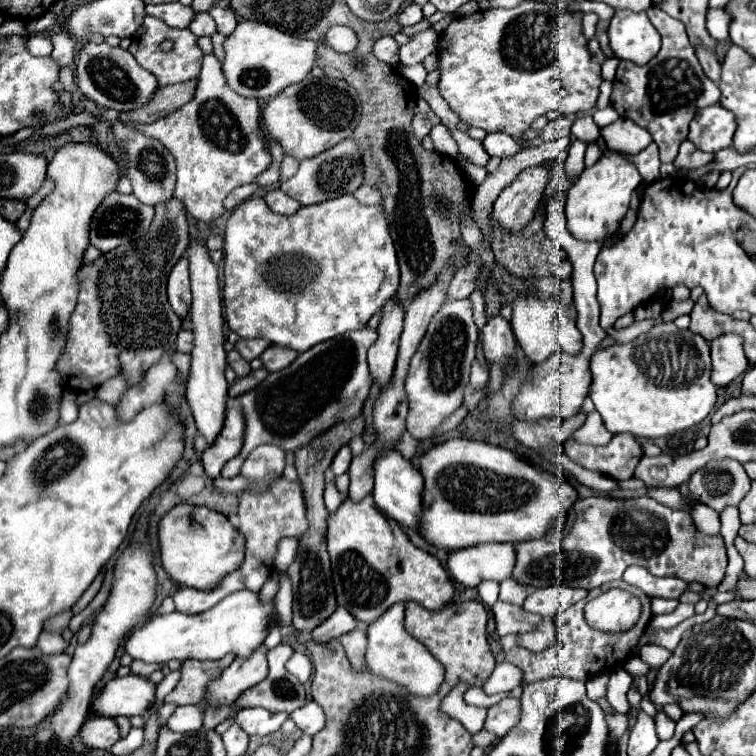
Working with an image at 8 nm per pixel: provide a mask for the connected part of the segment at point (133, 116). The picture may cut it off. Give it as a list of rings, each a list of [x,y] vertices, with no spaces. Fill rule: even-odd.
[[[189,80],[183,84],[173,84],[173,86],[161,86],[153,100],[145,104],[145,108],[139,108],[137,112],[123,112],[119,114],[119,120],[133,120],[133,122],[155,122],[161,120],[161,116],[169,116],[171,112],[177,112],[183,108],[193,96],[195,96],[197,80]]]

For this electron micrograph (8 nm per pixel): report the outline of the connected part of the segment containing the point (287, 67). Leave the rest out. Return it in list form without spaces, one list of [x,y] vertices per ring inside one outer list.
[[[245,20],[239,22],[235,32],[225,40],[225,62],[223,62],[223,74],[227,76],[227,84],[241,96],[251,96],[251,98],[273,98],[279,92],[283,92],[291,84],[299,84],[315,66],[315,54],[317,44],[313,40],[303,40],[295,38],[291,34],[285,34],[269,24]]]

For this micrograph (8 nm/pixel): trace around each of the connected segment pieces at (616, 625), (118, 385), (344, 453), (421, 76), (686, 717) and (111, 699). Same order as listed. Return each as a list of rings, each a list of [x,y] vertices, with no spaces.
[[[609,590],[585,606],[585,616],[591,628],[623,632],[637,622],[639,610],[641,604],[635,596],[623,590]]]
[[[117,376],[117,378],[111,378],[99,386],[97,398],[103,402],[109,402],[109,404],[117,404],[127,390],[129,390],[129,384],[121,376]]]
[[[345,444],[345,446],[341,446],[341,448],[339,448],[339,452],[335,454],[333,462],[331,462],[331,470],[333,470],[333,474],[335,474],[335,476],[345,474],[345,472],[347,472],[347,468],[349,468],[349,464],[351,464],[351,458],[353,458],[351,448],[349,448],[347,444]]]
[[[417,64],[417,66],[402,65],[401,74],[417,87],[421,87],[425,83],[428,72],[423,64]]]
[[[697,712],[697,714],[683,714],[681,720],[677,722],[677,730],[683,730],[683,734],[685,734],[685,732],[691,730],[695,724],[699,724],[701,720],[703,720],[703,714],[701,714],[701,712]]]
[[[125,676],[109,680],[103,690],[91,700],[95,716],[141,716],[155,702],[155,684],[143,676]]]

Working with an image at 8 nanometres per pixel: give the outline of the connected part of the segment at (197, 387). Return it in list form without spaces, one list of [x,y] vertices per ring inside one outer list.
[[[191,242],[187,248],[189,272],[191,272],[191,292],[193,292],[193,352],[191,352],[191,376],[187,380],[187,402],[191,404],[195,424],[199,434],[211,446],[215,438],[223,430],[225,412],[227,412],[227,390],[229,384],[225,380],[225,350],[223,350],[223,312],[221,312],[221,292],[217,280],[217,266],[209,258],[209,250],[203,242]]]

